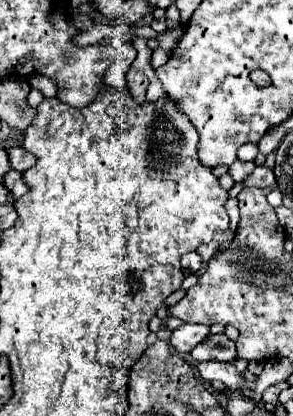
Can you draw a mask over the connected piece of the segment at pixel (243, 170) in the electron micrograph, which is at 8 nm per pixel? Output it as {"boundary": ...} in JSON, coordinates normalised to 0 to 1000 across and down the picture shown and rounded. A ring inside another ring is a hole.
{"boundary":[[[799,389],[785,399],[785,418],[805,438],[833,438],[846,428],[846,418],[860,418],[860,409],[874,404],[874,389]]]}

